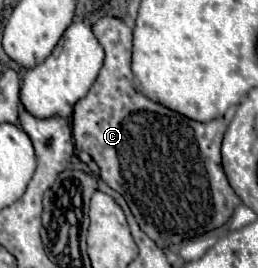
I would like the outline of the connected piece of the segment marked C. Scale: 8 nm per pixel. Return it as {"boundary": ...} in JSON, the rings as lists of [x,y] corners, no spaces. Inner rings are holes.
{"boundary":[[[103,16],[93,24],[93,32],[105,50],[105,62],[87,96],[83,96],[75,104],[75,148],[87,152],[99,164],[101,180],[127,200],[141,230],[161,248],[169,248],[171,244],[203,236],[205,232],[223,226],[233,214],[233,210],[241,204],[239,196],[233,190],[229,198],[229,182],[221,166],[221,140],[227,128],[227,120],[215,118],[201,124],[149,100],[133,84],[131,28],[115,16]]]}

